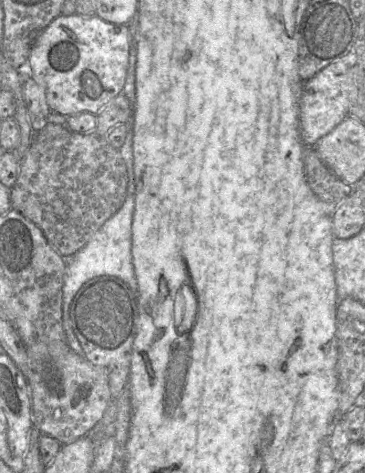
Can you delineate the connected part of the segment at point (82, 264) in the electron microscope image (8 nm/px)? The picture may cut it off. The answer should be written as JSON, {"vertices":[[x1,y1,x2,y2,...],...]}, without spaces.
{"vertices":[[131,118,128,122,126,140,123,146,119,148,120,154,125,161,128,174,127,196,123,205,102,225,84,247,77,251,72,257,65,258,67,261,62,290,62,324,69,347,79,355,83,355,83,349,73,331,69,309,74,296,84,283,99,276,115,276,126,283,135,294,138,306,138,284,132,259,132,223,135,211,133,134,133,122]]}

